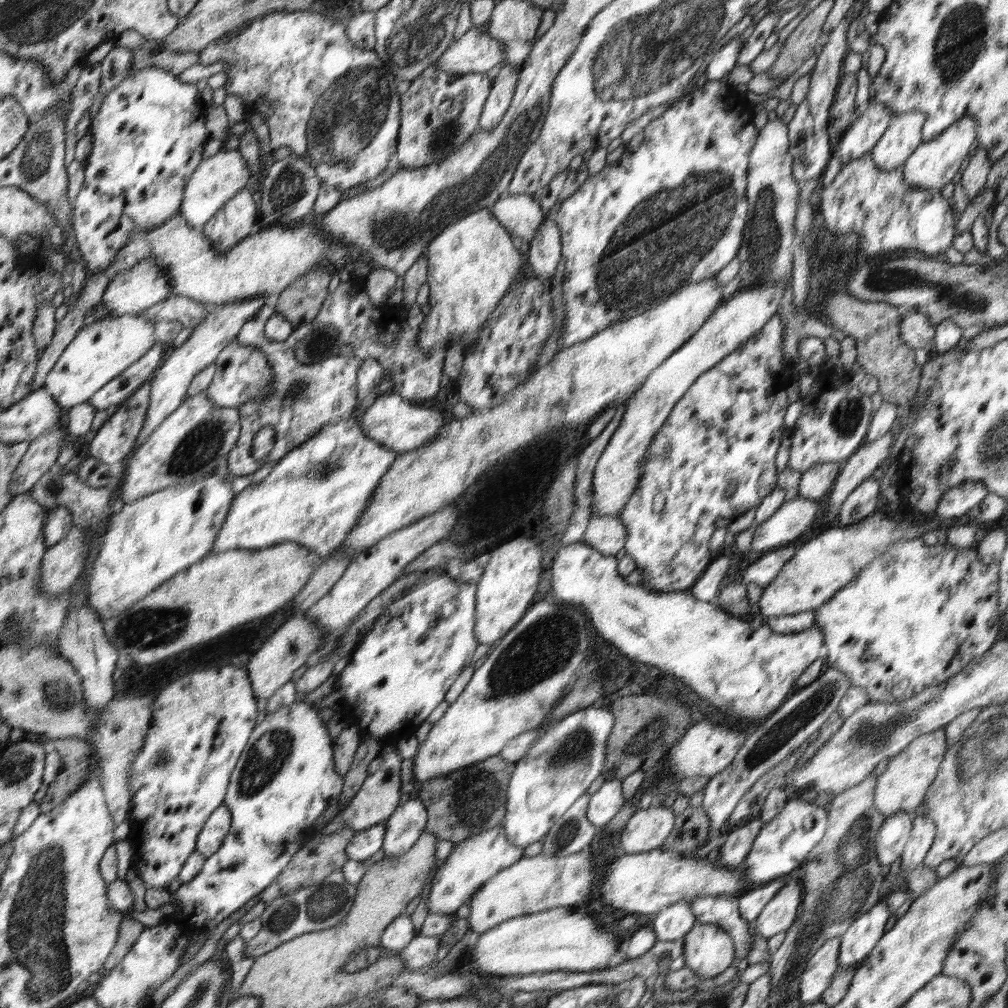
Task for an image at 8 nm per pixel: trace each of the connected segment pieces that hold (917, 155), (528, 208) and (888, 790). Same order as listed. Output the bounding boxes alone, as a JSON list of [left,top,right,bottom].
[[904,117,977,189],[492,194,548,242],[873,727,948,818]]

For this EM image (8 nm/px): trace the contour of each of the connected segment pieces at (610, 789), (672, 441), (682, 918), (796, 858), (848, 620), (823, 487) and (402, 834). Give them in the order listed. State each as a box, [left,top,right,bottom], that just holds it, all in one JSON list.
[[586,781,626,829],[617,316,788,592],[650,901,696,941],[739,799,827,887],[814,539,999,703],[798,462,844,500],[382,798,427,859]]

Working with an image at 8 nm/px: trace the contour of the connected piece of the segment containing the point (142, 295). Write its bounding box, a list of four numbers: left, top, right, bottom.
[102,257,170,316]

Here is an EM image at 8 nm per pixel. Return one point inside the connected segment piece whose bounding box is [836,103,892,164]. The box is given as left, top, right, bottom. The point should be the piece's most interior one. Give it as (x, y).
(862, 135)

